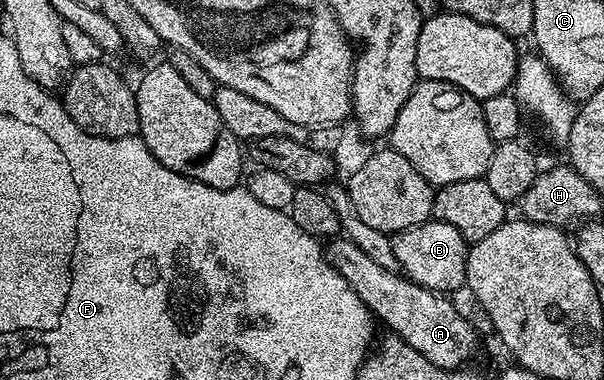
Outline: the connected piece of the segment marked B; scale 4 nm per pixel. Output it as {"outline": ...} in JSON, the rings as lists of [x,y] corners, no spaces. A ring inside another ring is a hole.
{"outline":[[[431,221],[412,229],[404,229],[393,236],[396,261],[402,266],[401,274],[430,291],[453,293],[466,286],[466,238],[447,223]]]}

